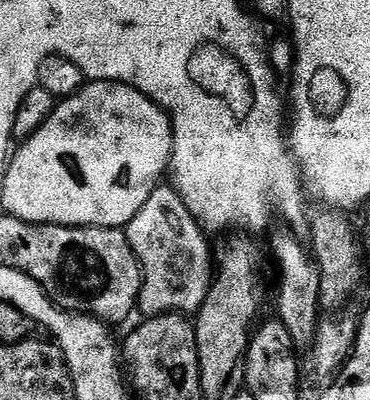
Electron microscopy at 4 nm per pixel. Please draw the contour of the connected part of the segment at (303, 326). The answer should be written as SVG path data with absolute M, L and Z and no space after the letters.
M278 231L270 239L270 251L278 266L278 311L276 317L292 333L292 341L299 349L314 342L320 322L320 273L311 252L290 231Z

